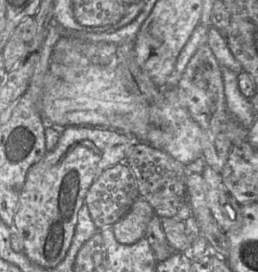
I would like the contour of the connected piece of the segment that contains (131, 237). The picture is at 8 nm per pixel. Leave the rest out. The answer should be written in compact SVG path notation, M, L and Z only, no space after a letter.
M139 197L127 214L112 226L116 240L121 244L132 245L144 238L154 215L156 214L152 206Z

